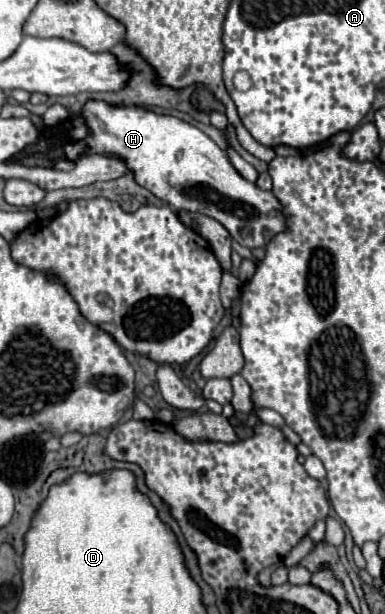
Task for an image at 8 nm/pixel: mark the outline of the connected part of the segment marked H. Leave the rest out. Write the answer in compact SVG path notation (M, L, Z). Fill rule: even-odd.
M89 101L83 107L91 137L67 143L69 159L85 153L109 155L123 161L135 175L135 181L175 209L201 213L217 219L231 237L249 249L267 247L275 235L287 231L283 205L271 193L243 179L229 157L197 127L169 115L155 115L141 107L113 107L105 101Z

